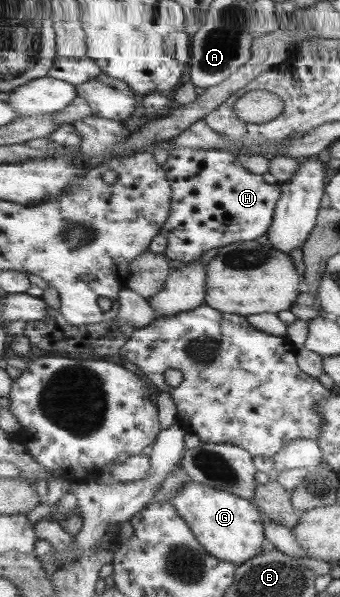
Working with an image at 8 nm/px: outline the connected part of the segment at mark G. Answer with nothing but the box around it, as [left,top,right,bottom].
[171,481,268,566]

